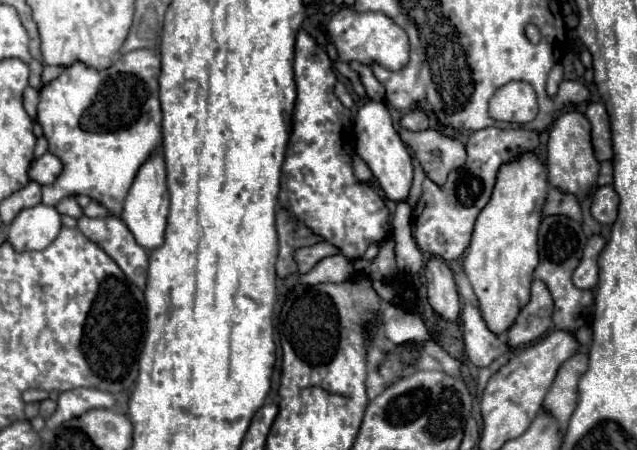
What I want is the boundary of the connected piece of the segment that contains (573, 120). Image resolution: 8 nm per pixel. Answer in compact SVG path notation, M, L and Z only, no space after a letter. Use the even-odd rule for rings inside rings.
M567 111L559 115L549 129L549 141L547 141L547 169L551 185L565 193L573 193L575 197L581 197L595 185L597 167L599 161L593 155L589 119L581 111Z

